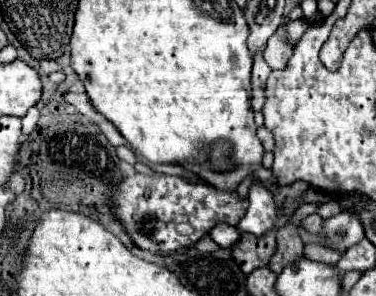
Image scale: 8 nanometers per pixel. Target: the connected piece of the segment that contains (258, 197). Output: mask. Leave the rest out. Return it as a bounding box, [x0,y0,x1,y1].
[236,182,278,236]

